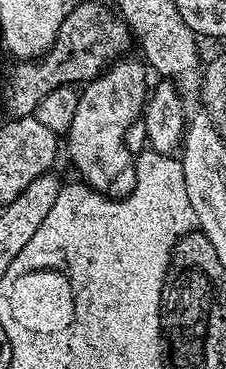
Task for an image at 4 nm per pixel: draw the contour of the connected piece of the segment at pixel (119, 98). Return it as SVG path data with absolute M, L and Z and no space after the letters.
M128 59L109 64L95 80L83 85L74 122L66 133L68 156L80 171L79 179L94 191L112 198L122 197L132 189L134 156L128 152L123 136L141 115L150 92L150 84L144 81L145 65L139 59Z

